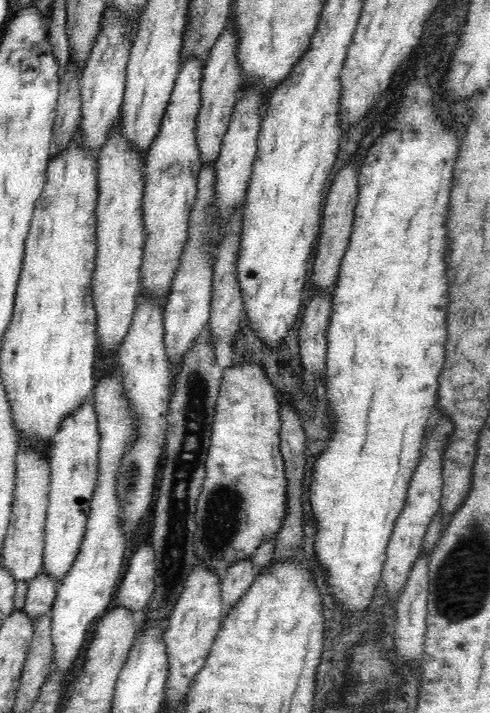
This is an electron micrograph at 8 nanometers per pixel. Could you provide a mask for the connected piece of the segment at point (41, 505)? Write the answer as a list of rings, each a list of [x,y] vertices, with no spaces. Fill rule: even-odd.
[[[20,448],[16,456],[15,500],[12,506],[10,524],[3,550],[3,565],[15,582],[30,582],[38,576],[43,566],[45,516],[49,504],[51,482],[47,458],[37,452]]]

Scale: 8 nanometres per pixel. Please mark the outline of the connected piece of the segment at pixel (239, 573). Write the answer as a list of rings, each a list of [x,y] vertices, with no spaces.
[[[234,562],[228,568],[228,573],[220,582],[223,615],[228,615],[237,601],[243,598],[248,586],[254,582],[254,574],[254,566],[249,562]]]

